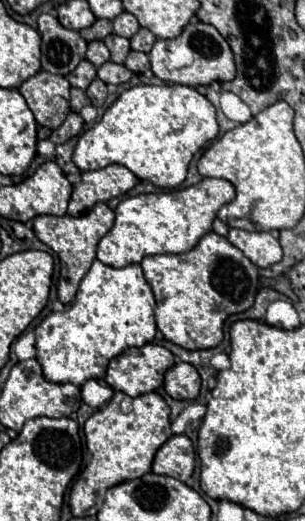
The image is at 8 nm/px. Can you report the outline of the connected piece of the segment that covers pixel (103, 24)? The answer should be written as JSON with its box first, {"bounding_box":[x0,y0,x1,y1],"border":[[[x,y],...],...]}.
{"bounding_box":[79,19,113,43],"border":[[[97,19],[91,27],[81,29],[79,33],[81,33],[81,37],[83,37],[87,43],[89,43],[89,41],[103,41],[109,33],[113,33],[113,25],[111,25],[111,21],[107,21],[107,19]]]}

